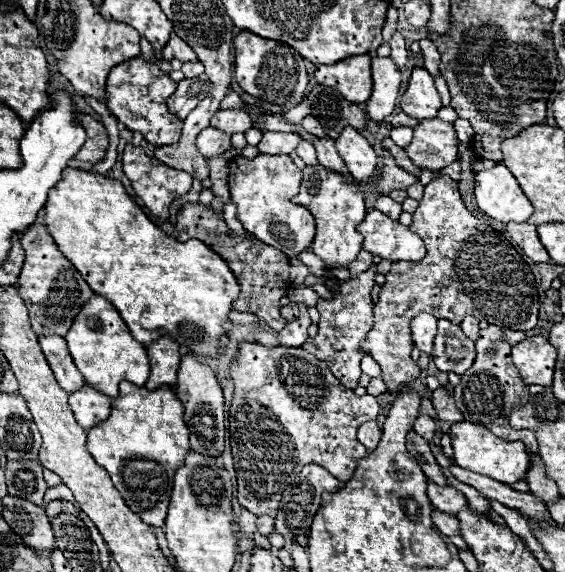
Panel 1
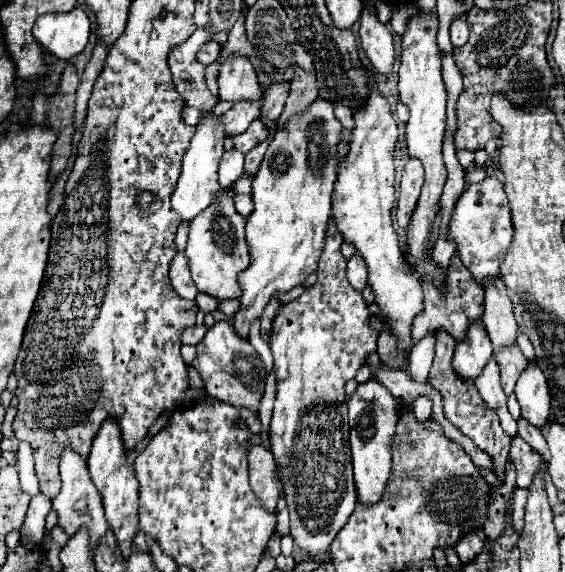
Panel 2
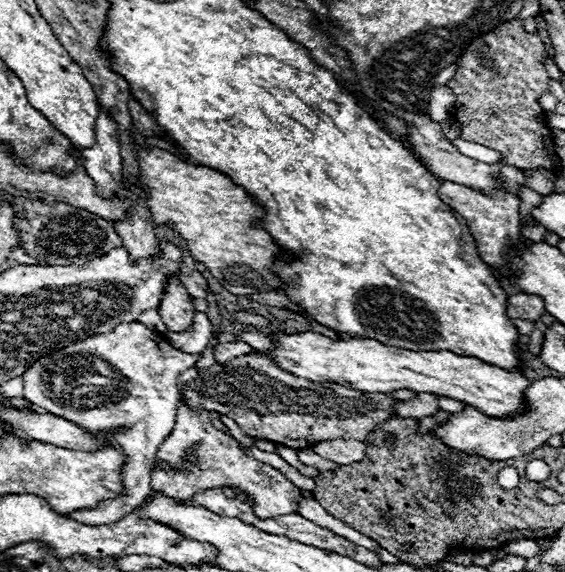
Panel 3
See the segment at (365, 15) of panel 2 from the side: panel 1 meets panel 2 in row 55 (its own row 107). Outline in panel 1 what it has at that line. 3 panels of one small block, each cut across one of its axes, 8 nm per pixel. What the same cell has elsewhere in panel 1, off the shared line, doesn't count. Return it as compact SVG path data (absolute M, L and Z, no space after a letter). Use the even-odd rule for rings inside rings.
M372 58L372 78L374 88L372 96L366 102L366 116L372 122L384 122L386 116L394 112L398 88L400 88L400 70L390 58Z

